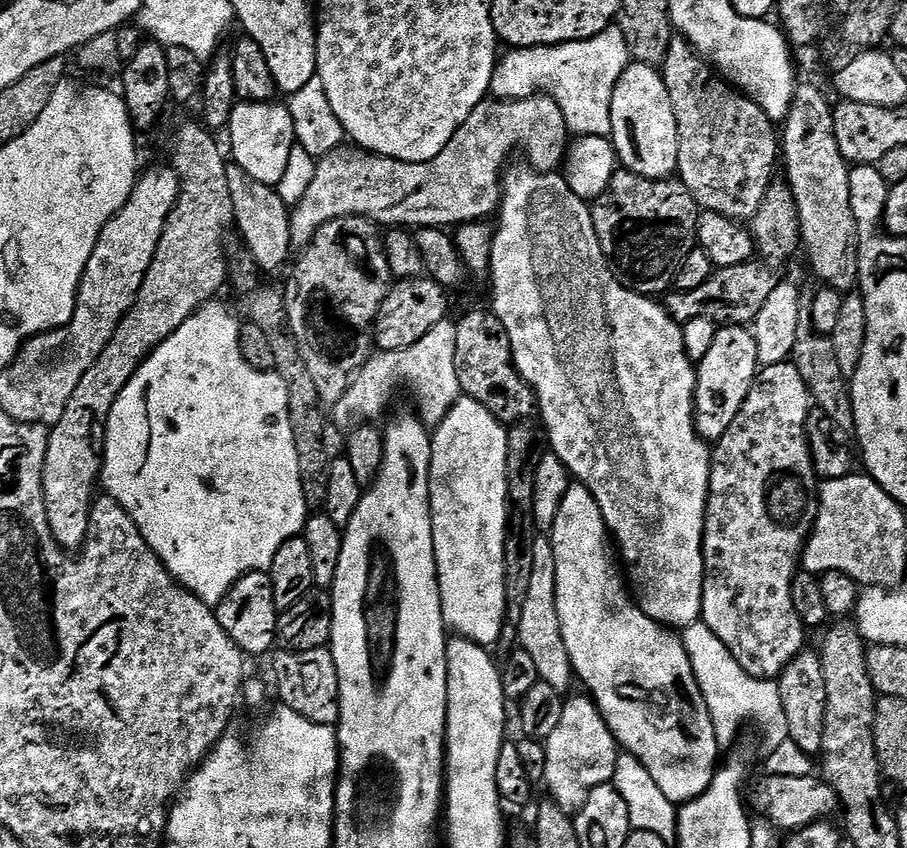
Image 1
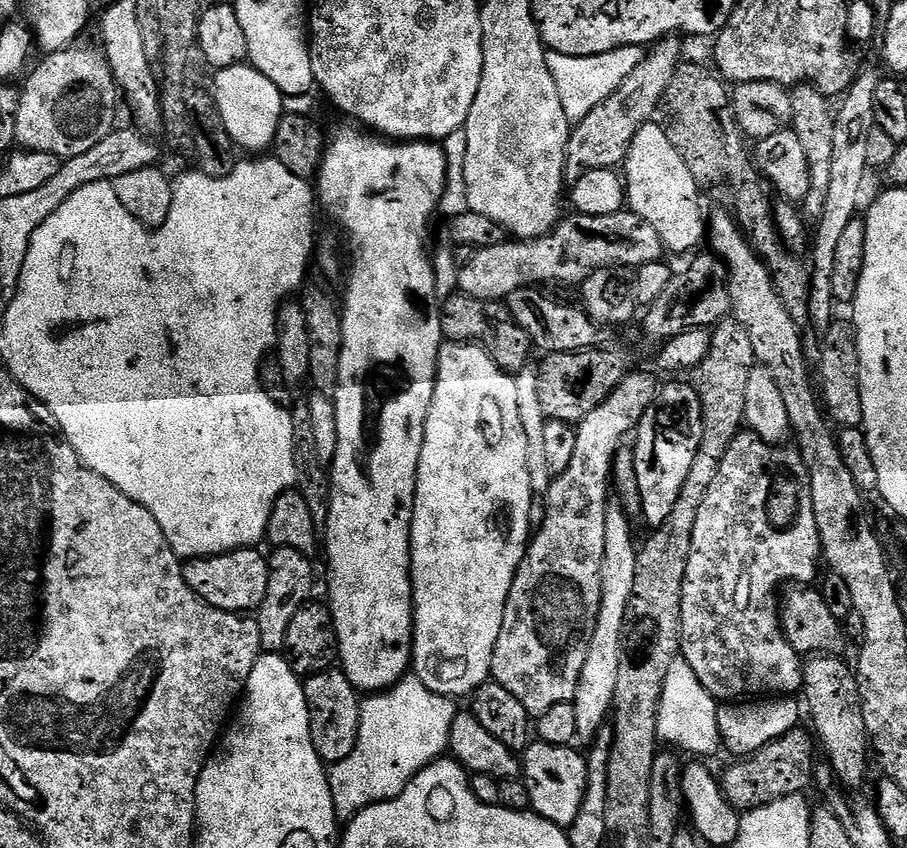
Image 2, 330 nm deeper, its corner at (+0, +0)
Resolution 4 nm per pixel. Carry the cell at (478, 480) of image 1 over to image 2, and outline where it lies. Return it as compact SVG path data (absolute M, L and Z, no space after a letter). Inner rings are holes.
M448 342L440 349L440 362L436 374L436 389L430 402L430 410L424 427L422 454L418 462L417 493L412 511L412 662L414 675L431 691L453 698L467 697L475 693L481 684L489 679L492 670L492 655L502 630L502 618L510 594L510 586L516 577L518 566L524 560L530 543L530 529L533 527L532 505L534 495L530 482L530 470L526 470L526 433L522 430L522 418L518 414L518 390L516 381L492 360L484 347L476 342ZM430 482L435 494L442 498L448 494L443 504L427 504Z

